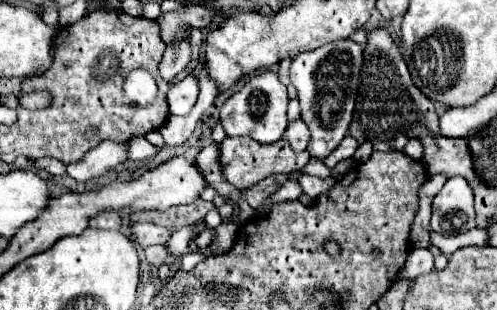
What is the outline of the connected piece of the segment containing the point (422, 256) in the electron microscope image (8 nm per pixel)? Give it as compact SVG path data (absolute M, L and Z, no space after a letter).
M420 248L420 250L412 250L402 272L400 278L410 278L414 280L420 274L430 274L434 270L434 256L428 248Z

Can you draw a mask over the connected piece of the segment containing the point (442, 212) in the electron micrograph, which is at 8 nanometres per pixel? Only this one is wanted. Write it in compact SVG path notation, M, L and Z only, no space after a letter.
M448 178L442 190L434 196L430 228L450 236L476 228L474 194L464 178Z

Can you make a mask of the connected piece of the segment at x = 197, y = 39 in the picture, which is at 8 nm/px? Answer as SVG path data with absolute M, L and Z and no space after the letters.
M200 30L191 32L190 46L192 46L192 62L188 64L188 68L192 72L200 64L200 46L202 46L202 32Z

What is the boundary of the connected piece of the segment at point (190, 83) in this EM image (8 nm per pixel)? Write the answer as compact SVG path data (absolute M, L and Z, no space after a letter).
M188 74L184 80L176 82L170 92L168 92L168 104L170 104L170 114L184 116L188 114L198 98L198 78L194 74Z

